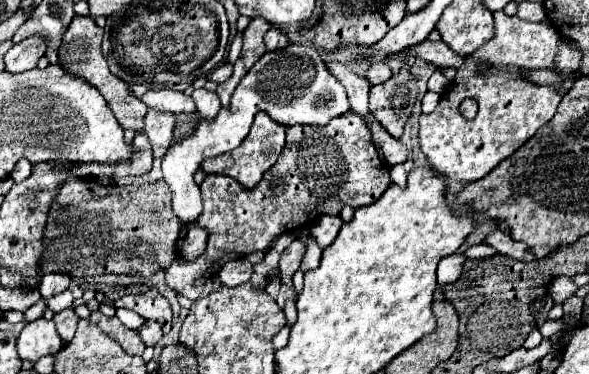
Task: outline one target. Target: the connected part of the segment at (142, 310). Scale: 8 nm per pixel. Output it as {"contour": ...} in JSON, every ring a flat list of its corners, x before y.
{"contour":[[148,290,146,294,140,294,140,296,122,296,120,300,116,300,114,304,116,308,128,308,128,310,134,310,136,314,140,314,142,318,146,320,156,320,162,324,162,330,164,334,170,332,170,322,172,322,172,310,170,310,170,304,168,300,156,290]]}

